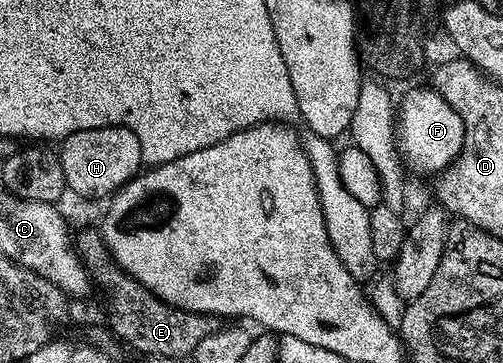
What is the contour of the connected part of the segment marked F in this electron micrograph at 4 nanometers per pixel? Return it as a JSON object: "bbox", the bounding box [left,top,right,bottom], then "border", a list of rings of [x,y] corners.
{"bbox":[394,88,465,174],"border":[[[434,88],[411,89],[397,105],[397,124],[394,137],[401,161],[415,173],[436,174],[459,156],[465,139],[465,123],[449,103]]]}

